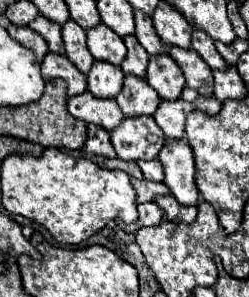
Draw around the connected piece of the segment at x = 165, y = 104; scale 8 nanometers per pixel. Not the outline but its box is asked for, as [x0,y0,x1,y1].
[154,99,194,139]

